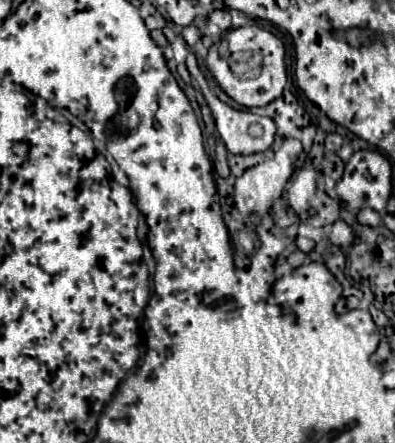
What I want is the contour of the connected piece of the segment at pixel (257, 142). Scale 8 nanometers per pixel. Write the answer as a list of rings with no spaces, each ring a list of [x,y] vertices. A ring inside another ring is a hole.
[[[193,53],[187,55],[185,65],[187,65],[187,71],[191,73],[191,77],[199,83],[199,89],[201,89],[201,93],[203,93],[205,101],[209,103],[209,109],[211,109],[211,113],[213,113],[213,117],[215,117],[215,125],[217,125],[219,137],[223,139],[223,143],[225,143],[225,147],[227,147],[229,153],[235,153],[235,155],[251,155],[251,153],[261,153],[261,151],[265,151],[265,149],[271,147],[273,137],[275,137],[275,131],[277,131],[273,119],[255,115],[255,113],[251,113],[251,111],[231,109],[229,105],[225,105],[223,101],[219,101],[219,99],[213,95],[213,91],[209,89],[205,77],[201,75],[201,71],[199,71],[199,67],[197,67],[197,59],[195,59]],[[253,127],[255,127],[255,133],[253,133]]]

